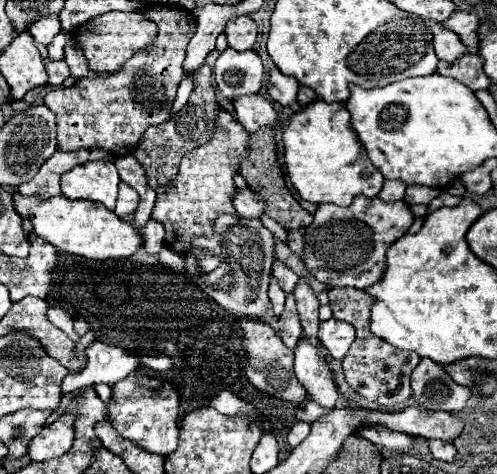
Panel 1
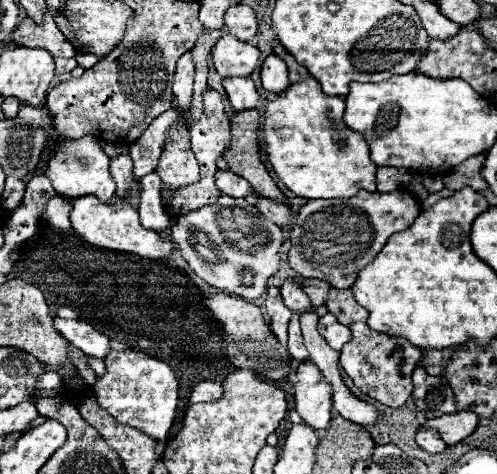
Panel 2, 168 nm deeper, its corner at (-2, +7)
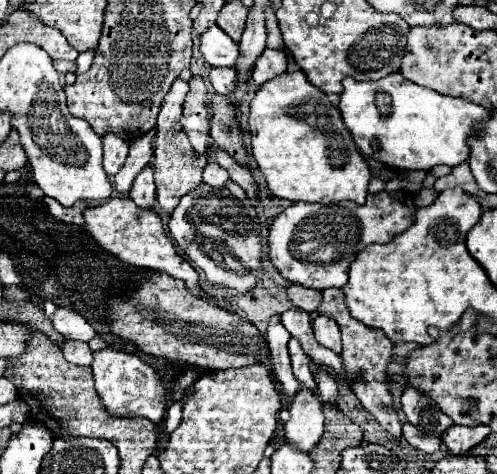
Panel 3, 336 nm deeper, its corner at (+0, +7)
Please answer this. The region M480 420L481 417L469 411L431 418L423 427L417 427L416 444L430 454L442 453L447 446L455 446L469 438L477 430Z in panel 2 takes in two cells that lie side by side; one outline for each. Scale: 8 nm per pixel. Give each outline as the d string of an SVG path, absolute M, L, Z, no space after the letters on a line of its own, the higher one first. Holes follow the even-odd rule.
M457 411L455 414L444 414L431 418L427 420L423 428L438 430L444 443L450 447L469 438L470 434L477 430L480 420L481 417L474 412Z
M417 427L415 441L420 448L426 450L430 454L442 453L446 450L447 445L444 439L440 437L438 430Z

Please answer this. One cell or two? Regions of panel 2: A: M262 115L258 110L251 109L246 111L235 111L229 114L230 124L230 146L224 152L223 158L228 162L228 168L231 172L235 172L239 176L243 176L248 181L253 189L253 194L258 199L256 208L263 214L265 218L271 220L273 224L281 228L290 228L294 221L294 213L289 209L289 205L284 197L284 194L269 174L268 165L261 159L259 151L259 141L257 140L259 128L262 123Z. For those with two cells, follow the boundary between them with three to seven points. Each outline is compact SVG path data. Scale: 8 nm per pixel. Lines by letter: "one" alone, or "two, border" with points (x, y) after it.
A: two, border (253, 191), (255, 190), (260, 195), (287, 204)

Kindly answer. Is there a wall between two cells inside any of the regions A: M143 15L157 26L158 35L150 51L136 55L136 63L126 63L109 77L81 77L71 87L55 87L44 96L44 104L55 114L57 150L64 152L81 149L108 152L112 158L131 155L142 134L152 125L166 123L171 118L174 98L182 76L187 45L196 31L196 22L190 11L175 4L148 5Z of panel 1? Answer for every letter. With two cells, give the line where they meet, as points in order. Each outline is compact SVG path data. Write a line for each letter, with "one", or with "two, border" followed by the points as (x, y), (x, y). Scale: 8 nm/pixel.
A: one

